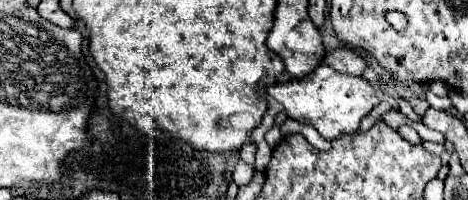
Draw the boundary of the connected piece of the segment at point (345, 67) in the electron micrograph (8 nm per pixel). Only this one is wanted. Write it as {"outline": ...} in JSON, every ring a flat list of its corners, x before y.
{"outline":[[339,47,339,49,333,49,325,55,325,63,329,67,333,67,335,71,339,73,349,73,349,75,361,75,367,65,363,61,363,57,353,51,353,49,347,49,347,47]]}

